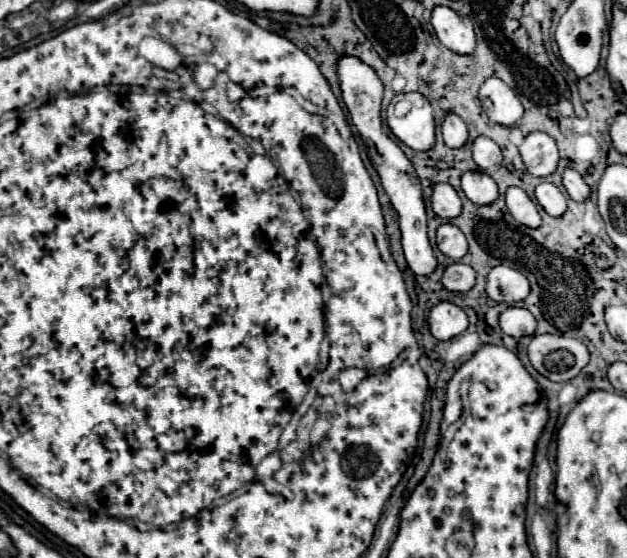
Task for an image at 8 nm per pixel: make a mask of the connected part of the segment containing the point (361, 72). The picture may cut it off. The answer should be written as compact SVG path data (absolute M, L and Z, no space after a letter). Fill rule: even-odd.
M341 57L339 59L339 83L343 91L343 101L349 109L351 121L357 127L365 147L367 155L371 159L371 165L375 167L381 185L385 193L389 195L395 211L399 213L399 225L401 225L401 245L405 251L405 259L409 269L415 275L431 275L437 267L437 259L433 255L433 247L427 237L427 213L425 213L425 201L423 201L423 189L421 181L415 173L413 163L405 157L401 147L389 139L389 135L383 133L383 123L381 123L381 97L383 97L383 83L375 75L375 71L359 61L357 57Z

